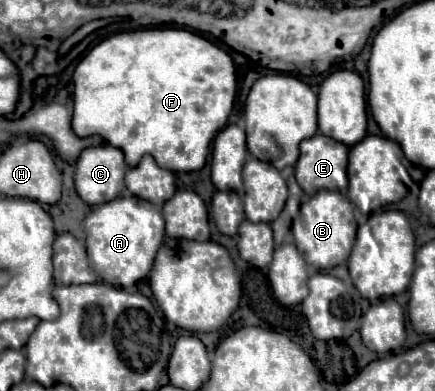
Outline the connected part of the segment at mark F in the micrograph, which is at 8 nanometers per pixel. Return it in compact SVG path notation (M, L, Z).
M188 29L128 31L104 39L74 71L74 119L78 137L100 135L112 147L122 149L126 163L136 167L144 155L152 155L170 171L198 171L206 165L214 135L226 125L236 97L234 63L226 51Z

